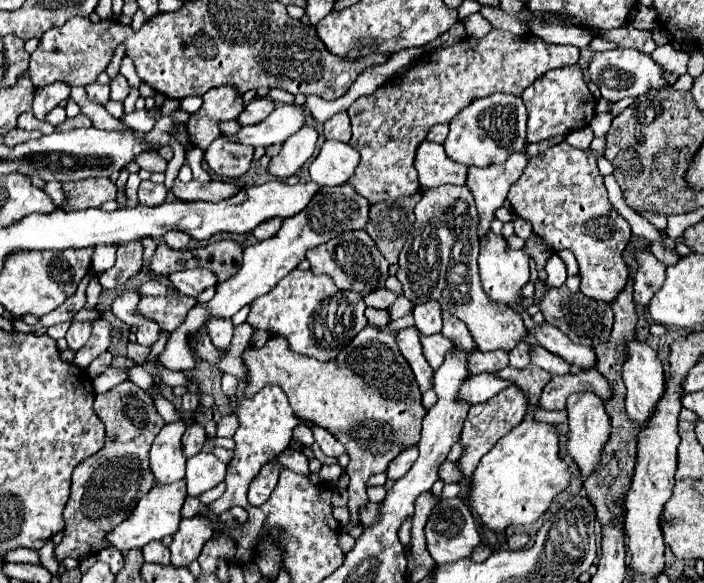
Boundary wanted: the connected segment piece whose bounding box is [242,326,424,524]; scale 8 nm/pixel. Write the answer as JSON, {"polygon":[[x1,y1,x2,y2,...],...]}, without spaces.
{"polygon":[[366,326,328,362,298,354,286,338,270,336,262,348,248,346,242,360,246,366,246,398,252,398,268,384,278,384,286,392,298,420,326,428,346,446,350,456,346,466,350,476,348,508,352,522,358,524,356,510,360,504,368,504,368,478,384,472,402,450,420,440,420,424,424,418,422,392,418,390,412,368,398,350,394,332]]}

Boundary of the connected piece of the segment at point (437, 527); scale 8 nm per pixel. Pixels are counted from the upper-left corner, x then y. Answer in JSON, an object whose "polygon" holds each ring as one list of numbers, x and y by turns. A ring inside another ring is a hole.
{"polygon":[[462,496,440,500,436,504,436,508,432,510,424,532,426,532,428,552,430,552,430,556,434,558,436,564,444,564,444,562,466,558,482,542,480,532,478,532,478,522,476,522,474,514,470,512,470,508,464,504]]}

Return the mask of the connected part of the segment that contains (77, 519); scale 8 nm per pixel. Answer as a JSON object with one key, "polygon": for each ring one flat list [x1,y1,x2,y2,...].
{"polygon":[[122,382,106,394,96,394,94,410,106,426,106,442,102,450,74,468,72,494,64,510,64,538,54,550,58,562,66,556,82,560,106,548,106,534,126,520,138,500,154,486,148,452,156,434,162,430,164,420,156,412,152,398,134,382]]}

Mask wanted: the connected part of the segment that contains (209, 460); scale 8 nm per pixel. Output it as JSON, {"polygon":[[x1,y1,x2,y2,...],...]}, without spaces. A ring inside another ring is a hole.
{"polygon":[[200,452,186,462,186,484,190,496,200,496,202,492,220,484,226,476,226,464,220,462,214,454]]}

